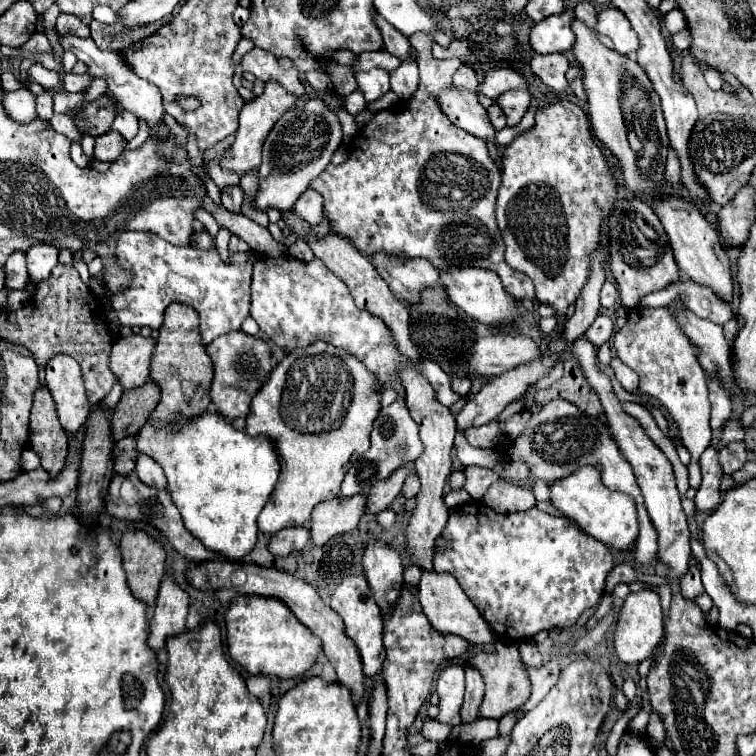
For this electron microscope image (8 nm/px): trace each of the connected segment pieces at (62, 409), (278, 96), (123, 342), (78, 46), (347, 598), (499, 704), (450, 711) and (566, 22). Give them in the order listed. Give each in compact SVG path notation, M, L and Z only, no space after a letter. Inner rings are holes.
M55 355L45 367L47 389L55 397L59 421L65 431L77 433L91 411L81 365L71 355Z
M267 81L265 91L261 95L253 97L253 101L243 105L243 109L239 111L239 129L237 129L235 141L231 145L231 157L225 159L221 167L227 171L235 171L237 175L257 169L261 165L261 149L263 149L263 141L267 139L267 133L273 129L275 121L279 121L279 117L297 103L297 99L299 97L295 97L293 93L287 93L283 89L283 85L279 85L277 81Z
M133 333L119 337L111 349L111 371L125 389L141 387L149 379L151 357L155 353L155 339Z
M65 35L59 39L63 49L65 51L73 51L77 55L79 61L87 63L89 65L89 73L93 77L103 77L107 81L107 87L111 91L111 95L115 95L115 99L119 101L119 105L137 115L139 119L147 119L149 121L149 127L153 129L157 123L163 121L163 105L161 105L161 93L155 85L151 85L149 81L137 77L129 67L125 67L123 59L117 55L117 53L109 53L109 51L99 51L95 41L93 39L79 39L79 37L73 37L73 35Z
M365 573L349 575L345 577L333 591L331 595L331 607L341 615L347 635L353 637L355 645L359 647L361 659L363 659L363 673L367 677L373 677L377 671L381 671L381 665L385 661L385 645L383 645L383 619L381 619L381 609L373 599L371 587L367 585Z
M497 643L495 651L491 653L477 653L473 659L467 661L469 665L475 665L483 679L485 679L485 697L481 703L481 717L485 719L501 719L507 711L513 709L521 709L525 705L525 701L531 695L531 679L529 673L521 661L519 655L519 647L515 643Z
M451 663L441 671L437 679L437 693L439 693L439 707L441 707L437 719L449 725L459 725L461 723L459 709L465 693L463 665Z
M565 9L559 15L543 19L531 29L531 47L535 53L565 53L575 43L571 21L575 19L573 9Z

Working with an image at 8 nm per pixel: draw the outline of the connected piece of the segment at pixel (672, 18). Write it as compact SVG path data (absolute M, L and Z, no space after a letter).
M673 9L665 15L665 27L671 35L675 33L681 33L683 31L683 13L679 9Z

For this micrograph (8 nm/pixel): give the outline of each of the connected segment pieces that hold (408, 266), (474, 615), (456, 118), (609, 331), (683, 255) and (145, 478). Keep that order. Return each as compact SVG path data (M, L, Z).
M375 255L373 259L375 269L379 275L387 281L391 293L409 305L415 305L421 301L421 291L431 289L441 281L439 271L423 259L407 259L399 261L397 257L387 257L387 255Z
M423 571L421 581L419 581L419 601L423 607L423 613L427 615L429 623L441 631L441 633L455 633L469 643L497 643L495 633L491 633L491 627L483 621L481 613L475 609L475 605L469 601L469 597L463 593L461 585L455 581L453 575L449 573L435 573Z
M449 87L439 95L439 103L457 127L483 139L485 143L497 145L497 141L495 141L497 131L493 129L493 125L487 117L487 109L477 101L477 93Z
M597 315L593 325L585 331L585 339L591 341L595 347L601 347L603 343L607 343L611 335L613 335L613 319L607 315Z
M667 197L667 199L659 199L653 203L655 213L659 213L659 219L669 235L671 241L671 249L675 247L675 259L679 269L695 283L701 283L709 289L713 289L713 293L719 295L719 299L729 301L733 299L733 279L731 279L731 267L729 267L729 255L727 249L721 245L717 231L711 227L711 223L701 215L701 211L679 197Z
M139 453L139 457L137 457L135 473L137 473L137 477L139 477L143 483L147 483L147 485L151 485L151 487L157 487L157 489L167 489L167 485L165 485L167 479L163 477L161 465L159 465L155 459L151 459L151 457L143 455L143 453Z

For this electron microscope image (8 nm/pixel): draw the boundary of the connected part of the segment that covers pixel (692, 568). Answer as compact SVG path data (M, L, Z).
M691 555L691 561L689 561L689 573L685 573L679 579L679 587L681 587L681 593L685 597L689 597L689 599L695 599L695 597L699 597L699 595L705 593L705 587L701 583L701 569L695 563L693 555Z

